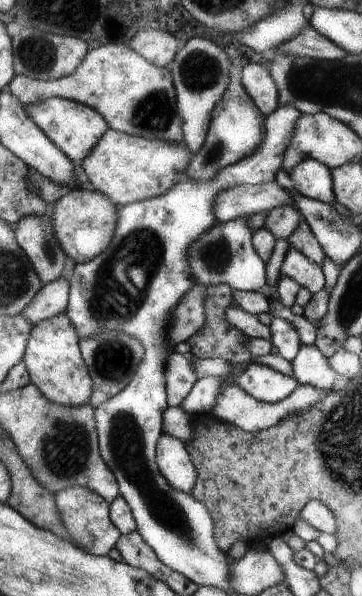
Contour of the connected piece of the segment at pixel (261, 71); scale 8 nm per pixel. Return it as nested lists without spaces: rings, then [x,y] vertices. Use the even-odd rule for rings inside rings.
[[[249,62],[242,68],[242,83],[264,117],[279,107],[279,90],[265,64]]]

